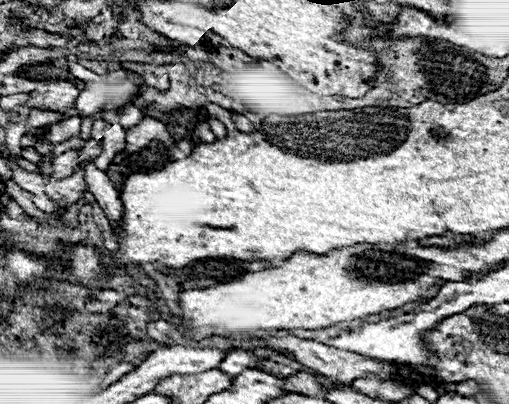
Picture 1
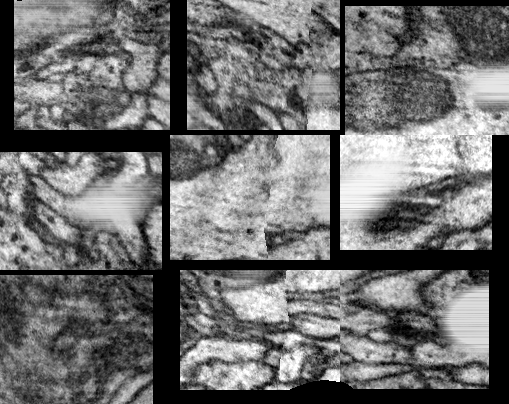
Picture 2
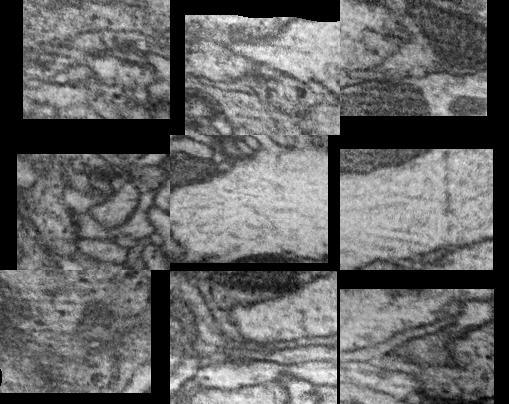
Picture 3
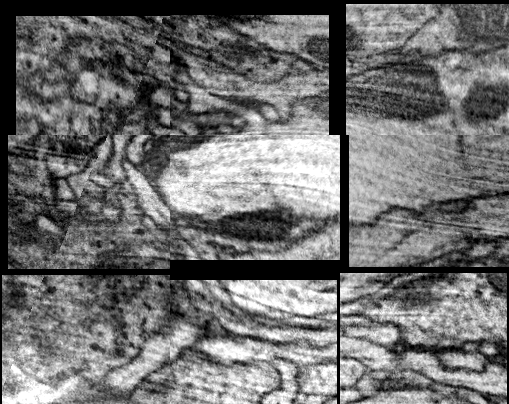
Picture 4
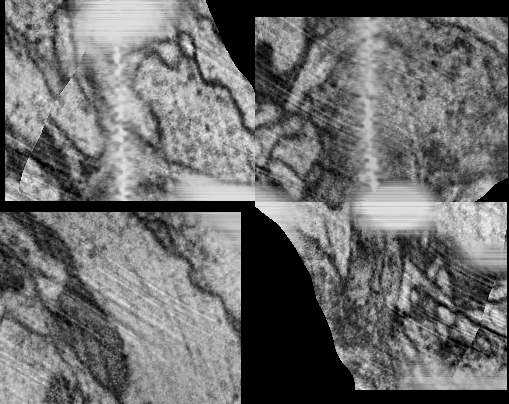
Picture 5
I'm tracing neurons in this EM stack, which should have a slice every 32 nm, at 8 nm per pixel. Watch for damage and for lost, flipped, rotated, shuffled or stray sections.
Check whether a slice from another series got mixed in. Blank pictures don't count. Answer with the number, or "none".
none

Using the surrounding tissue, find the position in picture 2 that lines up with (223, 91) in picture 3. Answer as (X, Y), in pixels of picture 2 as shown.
(207, 41)

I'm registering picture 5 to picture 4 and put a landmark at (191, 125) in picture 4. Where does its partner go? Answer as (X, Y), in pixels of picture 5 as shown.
(429, 272)

